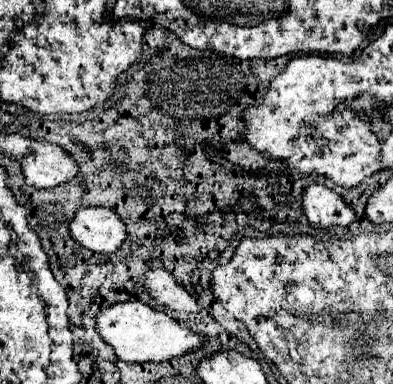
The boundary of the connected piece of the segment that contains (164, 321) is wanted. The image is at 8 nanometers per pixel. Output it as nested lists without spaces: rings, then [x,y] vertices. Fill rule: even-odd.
[[[132,300],[132,302],[122,302],[114,304],[110,308],[100,310],[98,314],[98,324],[96,324],[98,334],[108,342],[114,350],[116,356],[124,362],[166,362],[178,356],[184,356],[188,352],[194,352],[204,346],[204,338],[200,334],[194,334],[186,328],[182,328],[170,314],[162,310],[154,310],[152,306]]]

